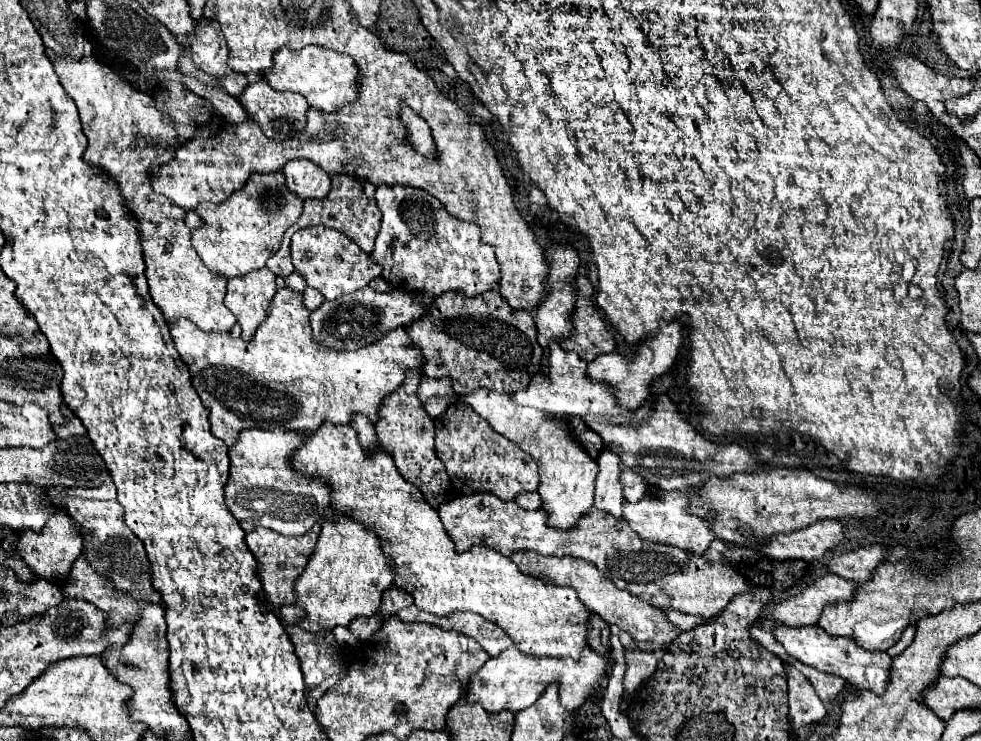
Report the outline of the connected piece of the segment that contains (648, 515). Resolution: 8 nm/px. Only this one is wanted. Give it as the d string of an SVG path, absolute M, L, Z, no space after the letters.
M663 492L659 498L645 496L637 504L623 504L623 516L629 522L629 526L639 534L641 540L657 542L657 544L669 544L675 548L681 548L689 554L701 556L709 544L713 542L713 534L709 528L711 520L701 520L687 510L687 494L685 492Z

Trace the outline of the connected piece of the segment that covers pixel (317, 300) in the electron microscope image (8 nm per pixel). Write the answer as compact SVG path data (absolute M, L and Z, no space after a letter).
M305 288L303 292L303 304L307 306L307 310L317 310L321 304L325 302L325 298L317 292L317 290L311 290L311 288Z

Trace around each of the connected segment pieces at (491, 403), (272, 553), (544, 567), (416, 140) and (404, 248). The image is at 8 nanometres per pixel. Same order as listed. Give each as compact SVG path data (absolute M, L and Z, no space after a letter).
M475 390L461 398L467 402L487 424L521 446L539 466L539 496L543 502L543 510L547 512L547 526L559 530L571 530L577 526L577 520L587 516L593 510L595 502L595 478L597 478L597 462L587 458L583 450L579 450L577 442L571 442L571 434L567 434L567 426L563 422L555 422L555 418L535 412L527 406L517 406L511 396L497 394L491 390Z
M325 516L315 522L315 526L311 528L311 532L303 534L303 536L295 536L295 538L287 538L287 536L281 536L273 530L267 530L267 528L253 528L251 532L245 534L245 544L249 546L249 550L253 552L255 560L257 560L257 574L261 578L261 586L269 598L269 602L279 608L279 606L285 606L285 604L291 604L291 594L295 594L295 582L299 580L299 574L305 570L311 554L313 554L313 548L317 544L317 538L319 538L319 532L321 532L321 522L325 522Z
M521 552L521 554L513 554L511 560L517 564L521 574L529 574L533 578L539 578L555 586L571 586L577 592L579 600L591 612L599 614L607 624L617 624L635 642L653 642L657 646L667 646L673 642L677 634L681 634L681 630L669 622L667 614L661 608L655 608L649 602L633 596L631 592L617 588L609 578L603 578L603 574L595 570L595 566L591 566L589 562L583 562L581 558L577 560L571 556L557 558L557 556L539 556L535 552Z
M401 104L401 122L407 130L405 132L407 144L411 144L411 148L423 154L425 158L435 158L437 150L435 150L435 142L431 136L431 128L407 104Z
M379 186L375 200L383 218L371 258L383 268L383 278L395 290L431 292L433 296L439 296L443 292L461 292L467 298L473 298L487 290L499 288L501 276L495 262L495 252L491 250L491 246L481 242L481 228L475 222L463 222L447 214L437 198L431 198L431 194L427 194L425 190L415 190L407 186Z

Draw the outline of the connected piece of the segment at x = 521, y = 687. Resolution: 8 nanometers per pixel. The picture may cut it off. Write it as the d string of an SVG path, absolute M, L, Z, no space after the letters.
M509 646L497 658L489 658L481 670L471 674L465 696L477 694L477 702L487 712L493 712L493 714L497 714L501 710L521 712L523 708L529 708L531 704L535 704L537 698L543 694L543 690L551 682L559 682L559 686L561 686L559 700L569 712L573 712L589 696L603 700L603 694L605 694L605 688L607 688L607 682L611 676L611 670L607 670L607 674L603 674L603 670L607 670L607 662L603 662L603 658L599 658L599 654L589 650L589 646L587 646L587 650L583 650L579 662L575 662L571 658L537 658L537 656L523 654L521 650L517 650L517 646Z

